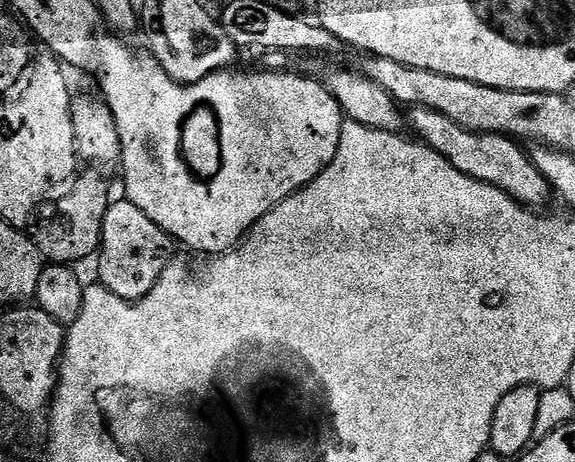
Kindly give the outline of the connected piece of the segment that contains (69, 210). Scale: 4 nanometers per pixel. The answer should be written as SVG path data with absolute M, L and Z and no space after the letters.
M81 173L71 183L72 191L61 200L60 215L57 216L56 223L46 227L44 234L35 235L35 244L39 247L40 255L45 263L77 264L76 262L90 257L91 254L93 257L99 251L102 220L108 211L110 195L108 195L108 182L100 175L103 173L92 173L96 174L82 175Z

